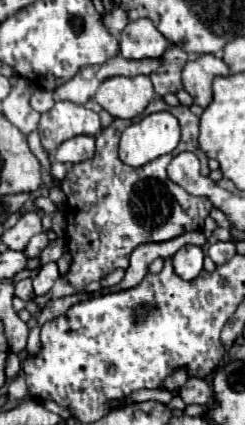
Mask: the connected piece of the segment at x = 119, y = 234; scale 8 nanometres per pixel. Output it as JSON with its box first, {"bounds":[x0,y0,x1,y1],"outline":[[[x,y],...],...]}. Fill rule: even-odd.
{"bounds":[61,98,211,290],"outline":[[[155,98],[153,102],[149,102],[147,110],[141,114],[141,116],[147,116],[147,114],[153,114],[153,112],[171,112],[177,120],[179,120],[179,126],[181,126],[181,142],[179,146],[169,152],[167,156],[161,156],[153,162],[147,162],[145,166],[141,168],[131,168],[131,166],[125,166],[121,160],[119,160],[119,138],[123,134],[123,130],[127,126],[131,126],[131,120],[119,120],[115,118],[111,122],[111,126],[107,126],[99,136],[97,136],[97,156],[93,156],[91,160],[85,160],[85,162],[79,162],[75,164],[69,172],[67,172],[67,178],[61,182],[61,190],[67,194],[67,212],[65,212],[65,220],[67,220],[67,236],[69,236],[69,252],[73,256],[73,264],[71,264],[71,270],[63,276],[69,284],[73,284],[77,290],[85,290],[85,286],[89,282],[95,282],[103,276],[107,276],[109,272],[117,270],[117,268],[127,268],[129,266],[129,256],[131,252],[139,246],[139,244],[147,244],[147,242],[165,242],[165,240],[171,240],[171,238],[177,238],[181,236],[183,232],[189,232],[189,230],[201,230],[205,218],[209,216],[211,212],[211,204],[201,198],[201,196],[191,196],[187,194],[181,186],[177,186],[175,182],[171,182],[167,178],[167,164],[181,152],[197,152],[197,158],[205,158],[207,162],[207,154],[201,150],[199,146],[199,118],[187,108],[187,106],[177,106],[177,108],[171,108],[167,106],[167,102],[163,98]]]}

